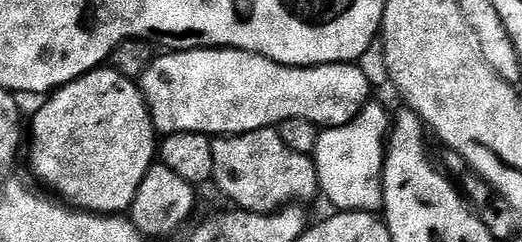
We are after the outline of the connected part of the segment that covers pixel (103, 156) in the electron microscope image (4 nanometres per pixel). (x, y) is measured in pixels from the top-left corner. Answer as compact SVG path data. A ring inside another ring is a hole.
M99 67L55 89L43 101L46 102L39 107L34 126L28 129L30 169L39 181L37 184L47 185L42 187L83 213L125 214L132 199L136 199L136 191L140 191L140 183L144 183L144 175L156 161L156 130L141 88L114 69Z

